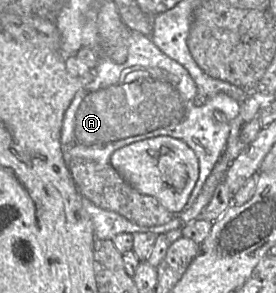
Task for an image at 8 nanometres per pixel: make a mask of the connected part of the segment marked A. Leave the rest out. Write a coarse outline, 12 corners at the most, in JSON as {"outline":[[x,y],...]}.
{"outline":[[150,36],[102,56],[65,112],[61,149],[109,164],[170,136],[194,151],[191,208],[240,112]]}

